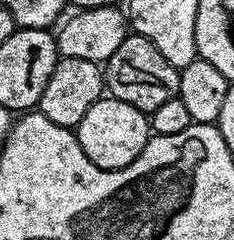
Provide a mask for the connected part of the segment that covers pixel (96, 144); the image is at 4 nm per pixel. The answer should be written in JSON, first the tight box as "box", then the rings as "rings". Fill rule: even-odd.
{"box":[75,97,151,171],"rings":[[[102,97],[87,109],[83,121],[79,121],[75,128],[75,134],[91,162],[99,165],[99,169],[114,171],[131,165],[131,161],[143,153],[151,138],[151,119],[146,112],[135,109],[135,105],[127,105],[127,101]]]}

